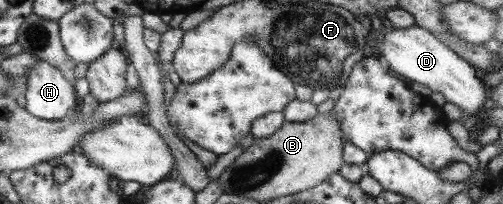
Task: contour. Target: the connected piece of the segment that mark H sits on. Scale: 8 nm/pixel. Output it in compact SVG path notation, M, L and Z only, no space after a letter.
M38 60L35 66L31 67L30 77L28 77L28 84L26 92L24 93L26 100L25 108L36 117L46 121L58 121L70 115L81 103L77 98L77 90L75 85L72 85L66 77L64 72L60 71L47 61Z

